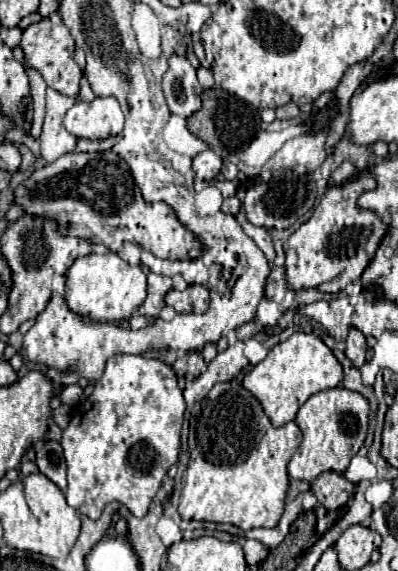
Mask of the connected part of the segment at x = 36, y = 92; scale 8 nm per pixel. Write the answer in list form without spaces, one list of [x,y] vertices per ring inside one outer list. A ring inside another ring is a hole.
[[[25,66],[25,70],[30,79],[33,99],[33,121],[30,132],[32,136],[39,138],[45,117],[47,84],[37,70],[33,70],[33,68],[27,66]]]

